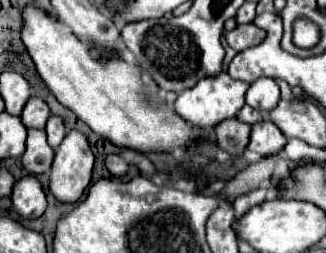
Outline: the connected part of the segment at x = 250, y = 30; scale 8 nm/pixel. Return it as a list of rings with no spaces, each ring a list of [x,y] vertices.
[[[240,24],[232,32],[226,32],[226,42],[236,52],[242,52],[248,46],[258,44],[264,38],[264,32],[258,30],[254,24]]]

